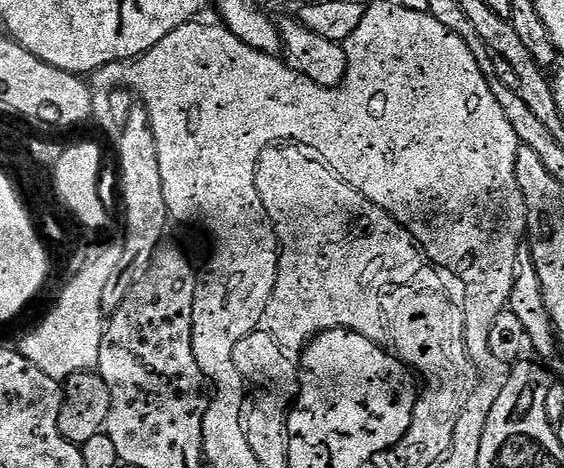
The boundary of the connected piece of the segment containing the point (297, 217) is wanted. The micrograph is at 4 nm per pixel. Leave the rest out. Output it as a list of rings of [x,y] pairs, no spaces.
[[[291,141],[292,143],[272,143],[269,147],[264,147],[255,152],[254,170],[256,173],[256,188],[258,189],[258,197],[260,198],[260,206],[263,214],[266,216],[267,222],[272,223],[272,227],[276,230],[276,237],[280,241],[280,251],[275,256],[276,260],[276,280],[272,286],[272,293],[268,296],[262,307],[262,316],[264,315],[263,326],[270,334],[279,341],[280,346],[285,349],[293,349],[292,347],[301,348],[304,342],[309,340],[321,327],[327,326],[329,323],[328,315],[332,315],[333,319],[338,322],[335,324],[350,328],[353,331],[359,331],[362,335],[369,337],[375,336],[378,331],[378,304],[376,300],[376,291],[382,289],[384,278],[387,274],[394,273],[395,268],[410,269],[413,265],[418,265],[418,261],[422,258],[420,244],[416,242],[408,228],[404,226],[401,220],[388,215],[379,207],[370,202],[362,193],[358,193],[358,189],[354,189],[350,184],[340,176],[340,172],[335,171],[332,164],[320,156],[320,150],[311,147],[306,141]]]

